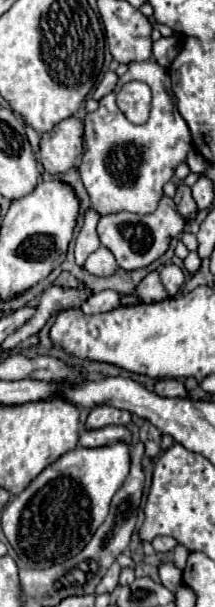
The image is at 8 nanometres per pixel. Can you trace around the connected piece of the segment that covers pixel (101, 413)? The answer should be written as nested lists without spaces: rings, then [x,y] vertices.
[[[101,405],[89,413],[85,427],[99,429],[105,425],[127,425],[129,421],[131,421],[131,413],[127,413],[123,409],[115,409],[111,405]]]

